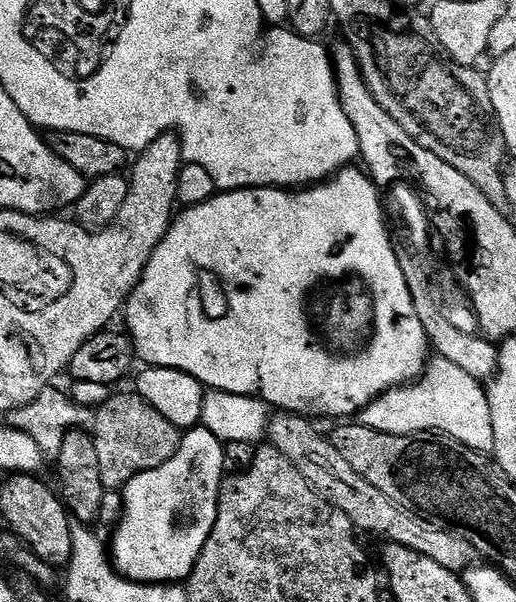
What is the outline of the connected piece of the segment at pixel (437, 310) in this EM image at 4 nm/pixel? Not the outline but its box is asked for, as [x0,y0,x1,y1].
[398,248,498,382]

